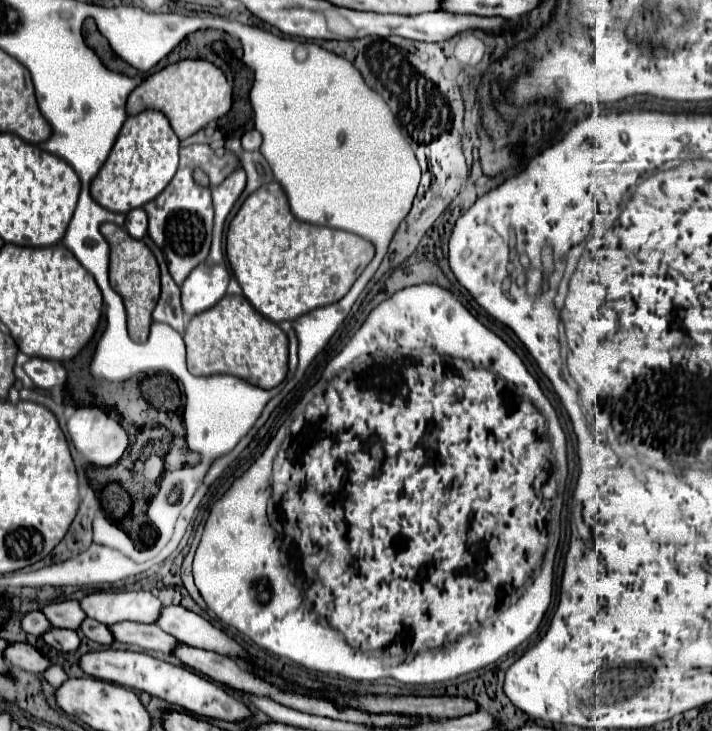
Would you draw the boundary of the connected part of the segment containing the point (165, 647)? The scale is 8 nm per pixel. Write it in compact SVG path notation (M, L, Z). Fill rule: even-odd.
M119 622L109 626L109 630L113 630L113 638L117 642L125 642L125 644L135 644L143 650L155 650L155 652L163 652L163 654L171 654L177 640L169 634L165 634L161 628L157 628L155 624L139 624L139 622Z

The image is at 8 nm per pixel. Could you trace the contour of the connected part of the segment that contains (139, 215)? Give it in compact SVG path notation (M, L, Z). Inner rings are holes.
M135 208L133 212L129 212L127 218L125 218L125 228L133 238L141 240L147 234L147 214L145 214L145 210Z

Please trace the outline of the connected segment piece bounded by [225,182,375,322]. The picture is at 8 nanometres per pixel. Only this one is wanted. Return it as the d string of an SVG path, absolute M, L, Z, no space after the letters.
M269 182L247 196L247 200L243 202L243 206L239 208L239 212L229 224L225 250L231 270L243 290L243 296L251 302L251 306L259 314L263 314L273 322L283 322L283 320L291 322L313 308L341 300L375 254L373 244L357 234L299 222L291 214L287 196L277 182Z

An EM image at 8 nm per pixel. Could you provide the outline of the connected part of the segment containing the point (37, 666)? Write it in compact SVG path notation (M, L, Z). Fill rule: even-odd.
M11 642L11 644L7 644L7 648L3 652L3 658L11 666L23 668L23 670L33 672L33 674L41 674L51 664L49 658L43 652L39 652L37 648L29 646L25 642Z

